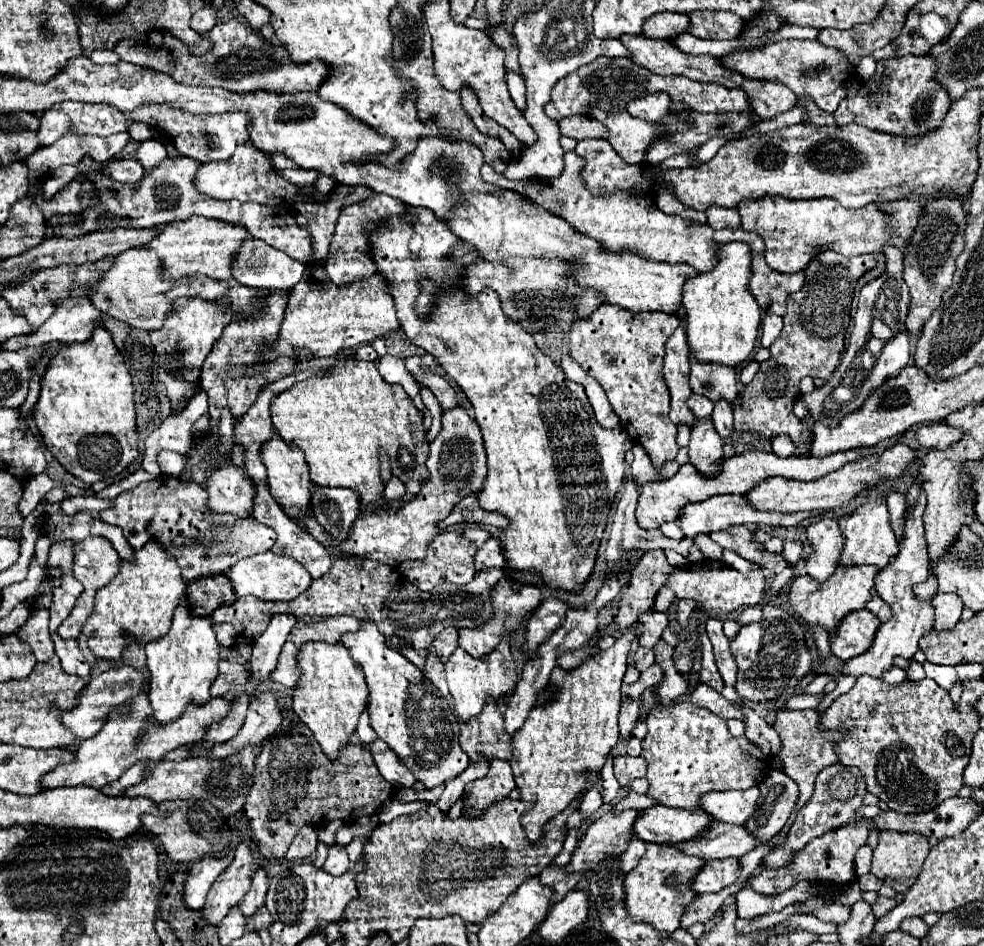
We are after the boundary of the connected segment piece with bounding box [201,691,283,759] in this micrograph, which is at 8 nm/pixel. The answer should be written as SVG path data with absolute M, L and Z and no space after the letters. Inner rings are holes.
M263 691L259 697L255 697L249 705L247 717L239 733L223 745L215 745L213 749L201 747L201 757L213 759L221 757L221 753L237 753L243 745L261 745L275 729L281 725L281 709L277 707L277 697L273 691Z

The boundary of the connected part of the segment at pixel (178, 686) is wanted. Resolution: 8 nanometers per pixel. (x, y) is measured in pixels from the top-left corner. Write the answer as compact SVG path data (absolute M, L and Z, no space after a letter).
M181 603L175 609L171 631L155 641L145 645L147 667L151 671L151 689L149 703L153 713L149 719L157 725L169 725L177 721L185 709L193 705L205 705L211 701L209 687L217 679L219 669L219 643L215 631L211 629L211 619L195 619L191 617L187 603Z

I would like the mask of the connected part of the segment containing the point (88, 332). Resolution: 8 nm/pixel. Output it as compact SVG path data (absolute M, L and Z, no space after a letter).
M73 297L71 301L63 301L59 309L41 325L38 330L27 337L13 337L3 343L1 349L15 351L27 346L39 346L52 341L65 343L83 343L91 339L93 329L101 325L103 313L93 307L87 297Z

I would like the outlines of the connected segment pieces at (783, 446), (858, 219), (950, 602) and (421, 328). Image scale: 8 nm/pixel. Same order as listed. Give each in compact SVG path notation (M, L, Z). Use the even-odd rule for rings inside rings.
M780 435L772 442L772 451L775 455L805 455L811 451L811 443L805 443L801 447L793 445L787 435Z
M767 195L761 199L745 199L737 205L741 225L747 231L757 231L765 241L765 259L771 269L781 273L795 273L807 267L807 263L823 253L837 251L843 255L883 253L885 245L897 247L903 255L919 223L921 205L917 201L901 199L883 205L867 205L863 209L847 209L831 199L787 199L779 195Z
M937 593L937 607L935 607L935 629L953 629L963 611L963 601L955 593Z
M429 209L411 211L419 217L417 225L409 225L403 219L387 219L367 235L371 255L379 273L387 279L405 335L437 359L445 373L463 389L475 409L475 421L483 433L489 465L485 489L479 493L479 505L509 519L509 525L501 529L503 535L499 537L505 567L511 573L537 573L541 583L551 589L579 593L591 579L607 515L625 477L625 453L633 447L633 439L625 429L613 431L597 425L583 387L569 381L563 369L537 349L531 333L527 333L521 323L505 317L495 291L485 289L479 297L463 295L459 287L463 267L445 257L449 247L457 243L457 237L451 229L447 229L447 223L437 221ZM421 277L429 277L441 287L429 321L421 321L413 307L419 295Z

